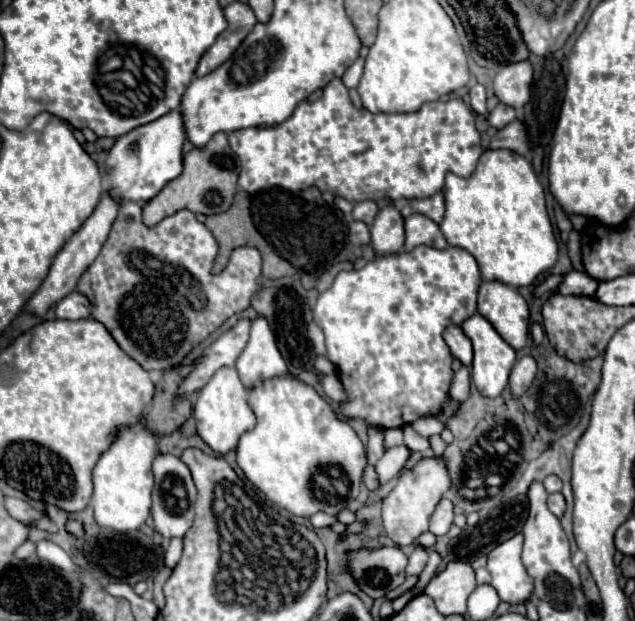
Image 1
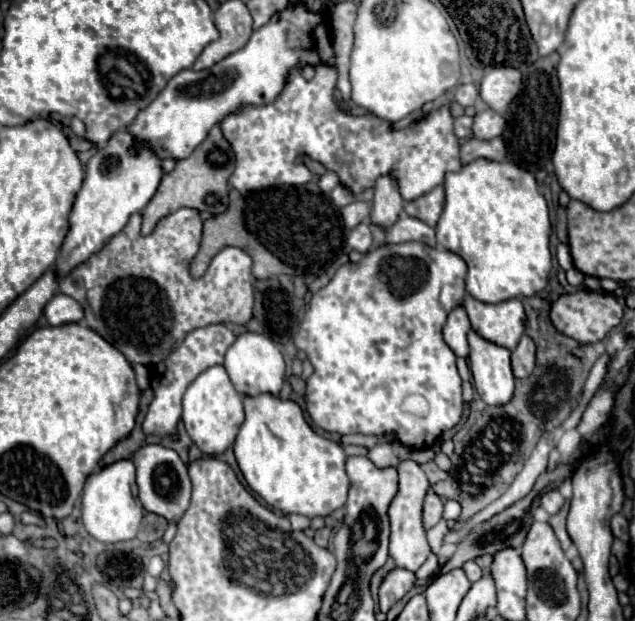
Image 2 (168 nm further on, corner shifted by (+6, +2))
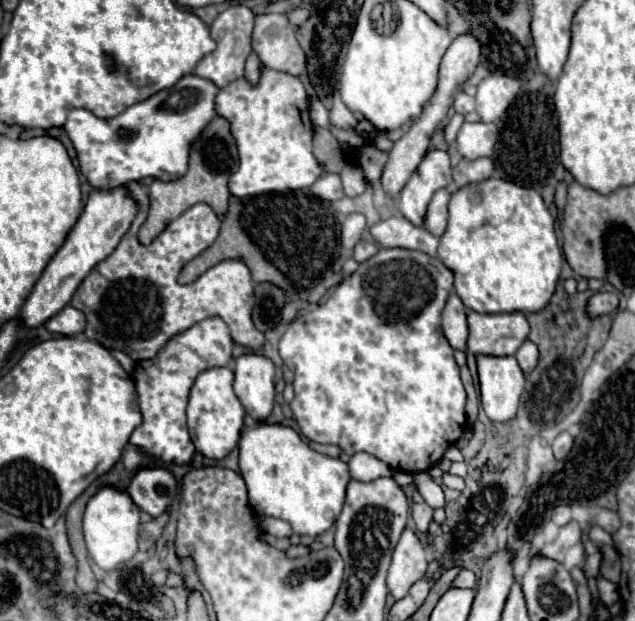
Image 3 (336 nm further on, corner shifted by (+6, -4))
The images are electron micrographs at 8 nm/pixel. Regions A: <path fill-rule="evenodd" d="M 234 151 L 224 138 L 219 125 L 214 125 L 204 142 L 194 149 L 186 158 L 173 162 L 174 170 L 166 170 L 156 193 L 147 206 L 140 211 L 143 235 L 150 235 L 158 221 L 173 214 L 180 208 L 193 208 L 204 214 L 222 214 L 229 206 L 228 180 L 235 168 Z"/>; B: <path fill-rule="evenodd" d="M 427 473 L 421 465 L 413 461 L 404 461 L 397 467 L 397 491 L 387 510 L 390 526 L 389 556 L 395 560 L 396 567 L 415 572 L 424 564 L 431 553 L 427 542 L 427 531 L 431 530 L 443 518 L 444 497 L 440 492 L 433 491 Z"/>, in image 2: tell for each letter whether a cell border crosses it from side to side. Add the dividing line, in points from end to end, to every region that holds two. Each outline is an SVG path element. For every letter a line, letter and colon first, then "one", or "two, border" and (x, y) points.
A: one
B: two, border (431, 487), (426, 493), (422, 504), (422, 524), (427, 530)

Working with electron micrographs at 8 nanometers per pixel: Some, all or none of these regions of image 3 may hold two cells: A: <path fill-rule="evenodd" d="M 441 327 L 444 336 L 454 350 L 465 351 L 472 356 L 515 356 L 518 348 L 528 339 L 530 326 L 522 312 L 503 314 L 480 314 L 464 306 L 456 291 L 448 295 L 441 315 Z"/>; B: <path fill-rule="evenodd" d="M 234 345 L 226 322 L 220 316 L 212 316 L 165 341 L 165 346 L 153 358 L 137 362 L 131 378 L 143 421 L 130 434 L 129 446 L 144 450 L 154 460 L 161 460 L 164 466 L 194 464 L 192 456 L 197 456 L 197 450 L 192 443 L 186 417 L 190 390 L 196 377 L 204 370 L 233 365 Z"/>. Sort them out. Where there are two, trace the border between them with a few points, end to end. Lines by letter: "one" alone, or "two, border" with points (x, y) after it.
A: two, border (467, 309), (466, 322), (468, 333), (464, 345), (465, 351)
B: one

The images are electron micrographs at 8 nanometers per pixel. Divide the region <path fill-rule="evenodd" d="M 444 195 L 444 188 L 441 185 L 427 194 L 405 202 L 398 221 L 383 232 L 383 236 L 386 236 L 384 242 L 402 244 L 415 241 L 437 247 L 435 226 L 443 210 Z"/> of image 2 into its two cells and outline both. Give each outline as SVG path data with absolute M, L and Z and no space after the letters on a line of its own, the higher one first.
M436 186L431 192L405 202L403 213L409 214L413 218L419 218L422 222L427 222L428 226L435 227L443 210L444 195L443 186Z
M401 213L398 221L391 228L383 232L384 242L389 244L402 244L406 242L423 242L430 247L437 247L435 227L428 226L419 218Z

